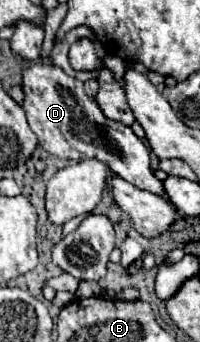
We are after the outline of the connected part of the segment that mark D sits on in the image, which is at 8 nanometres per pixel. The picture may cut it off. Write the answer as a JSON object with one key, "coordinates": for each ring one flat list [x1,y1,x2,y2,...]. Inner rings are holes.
{"coordinates":[[37,62,25,68,23,90,25,90,23,110,27,112,27,122,31,130,35,128,33,132,39,140,39,146,45,148,49,154,65,160,79,160,81,154,79,146,91,146,91,158,105,162,113,174,121,176,123,180,131,182,141,190,149,190,157,196,165,196,163,182,155,178,149,166,149,148,135,136,135,132,129,126,109,120,97,106,95,98,89,98,85,94,81,80,67,76,61,68,53,64]]}

